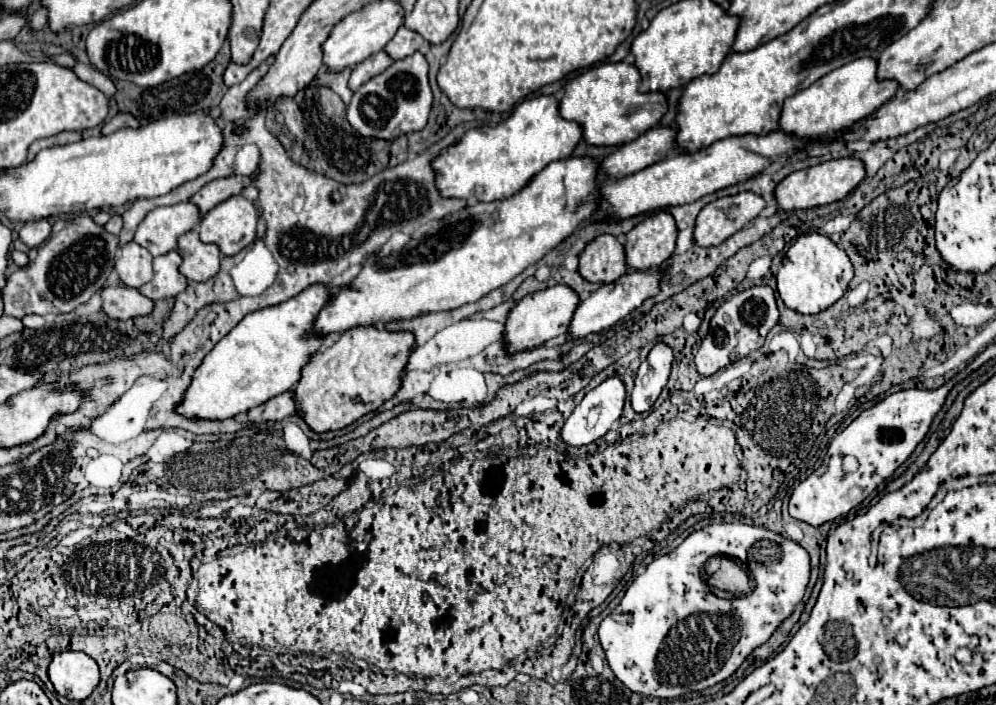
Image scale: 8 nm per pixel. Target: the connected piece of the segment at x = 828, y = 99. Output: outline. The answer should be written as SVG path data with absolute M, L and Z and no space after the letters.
M862 57L830 71L822 79L814 81L810 87L786 99L780 115L780 129L794 135L832 135L842 127L850 127L850 123L864 119L882 103L888 103L896 95L896 91L898 81L880 81L876 77L876 61L872 57Z

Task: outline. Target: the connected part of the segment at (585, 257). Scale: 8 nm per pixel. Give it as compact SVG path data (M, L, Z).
M598 235L580 253L580 275L590 283L612 283L626 273L624 247L614 235Z

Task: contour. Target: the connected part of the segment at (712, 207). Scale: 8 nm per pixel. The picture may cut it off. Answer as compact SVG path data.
M750 191L710 201L696 217L694 243L700 247L724 243L730 235L746 227L754 217L758 217L764 207L764 199Z

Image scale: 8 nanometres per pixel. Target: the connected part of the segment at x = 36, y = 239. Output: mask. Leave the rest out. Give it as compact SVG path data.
M32 221L32 223L26 223L22 229L20 229L20 239L28 245L28 247L38 247L42 241L48 239L50 235L50 223L48 221Z

